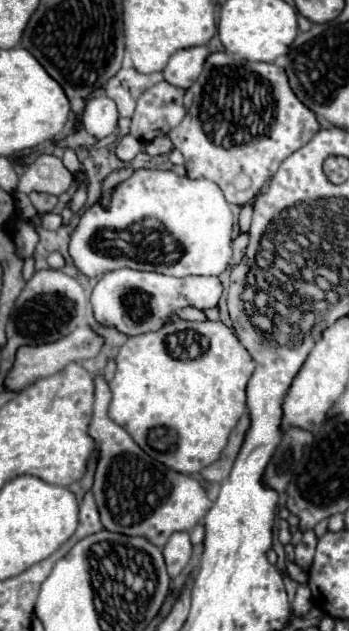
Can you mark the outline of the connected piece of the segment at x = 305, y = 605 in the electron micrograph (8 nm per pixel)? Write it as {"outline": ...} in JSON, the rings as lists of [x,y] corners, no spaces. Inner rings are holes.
{"outline":[[[300,585],[298,587],[298,593],[296,593],[296,599],[292,603],[292,611],[294,615],[304,615],[312,609],[312,599],[310,599],[310,589],[308,585]]]}

